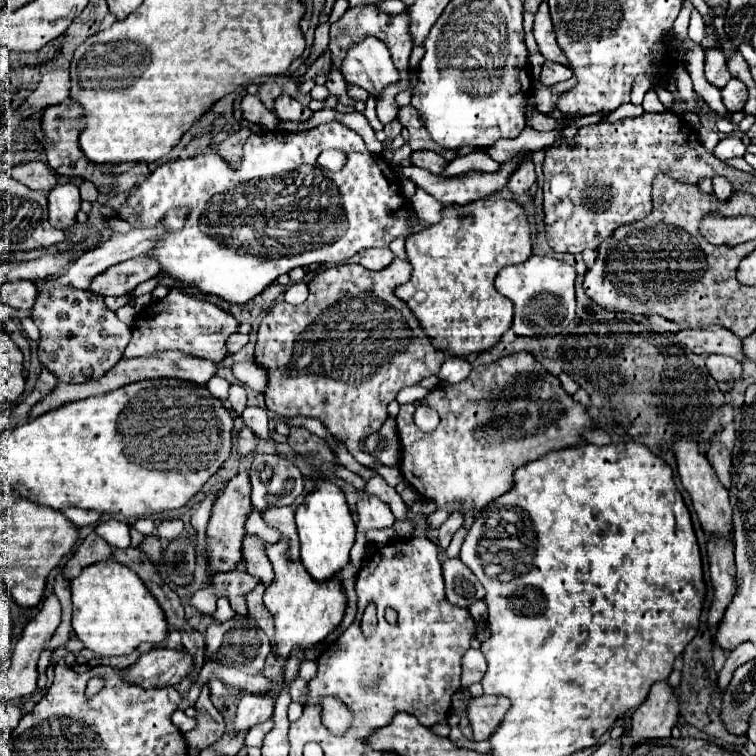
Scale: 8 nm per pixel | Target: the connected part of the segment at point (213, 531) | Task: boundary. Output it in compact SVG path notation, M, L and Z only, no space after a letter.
M239 472L235 478L229 480L225 490L219 494L217 502L213 504L209 528L207 528L207 538L209 538L209 564L217 572L227 572L233 570L235 564L241 560L241 542L243 542L243 524L247 516L251 514L251 482L247 472Z

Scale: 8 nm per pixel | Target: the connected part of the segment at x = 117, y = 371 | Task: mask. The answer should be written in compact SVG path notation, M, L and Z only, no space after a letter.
M159 352L155 356L147 356L147 358L123 358L119 360L111 372L103 374L101 378L97 380L89 380L85 384L59 384L47 398L43 398L41 402L37 402L31 410L31 418L35 416L41 416L53 408L59 408L61 404L67 404L67 402L75 402L75 400L83 400L83 398L89 398L89 396L97 396L97 394L105 394L105 392L111 392L119 386L125 386L125 384L131 384L131 382L139 382L139 380L147 380L147 378L179 378L179 380L187 380L187 382L193 382L193 384L199 384L199 386L207 386L207 382L217 374L217 364L211 362L211 360L203 360L203 358L197 358L197 356L187 356L187 354L181 354L181 352Z

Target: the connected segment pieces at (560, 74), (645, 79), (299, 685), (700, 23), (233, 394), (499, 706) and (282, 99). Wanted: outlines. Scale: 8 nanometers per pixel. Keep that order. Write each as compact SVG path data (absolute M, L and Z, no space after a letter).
M545 60L545 64L541 66L541 82L547 86L557 84L557 82L565 82L569 78L571 78L571 68L567 68L563 64Z
M637 76L633 84L630 102L636 106L641 105L646 92L652 87L655 76Z
M299 676L299 678L295 678L295 680L287 686L287 690L289 690L289 696L291 696L293 702L299 702L299 704L307 706L307 702L309 702L309 686L307 686L307 680L303 680L303 678Z
M697 10L691 14L691 30L688 30L688 34L690 39L699 45L706 35L704 20Z
M237 384L231 386L231 390L229 390L229 402L231 402L231 406L233 406L233 412L235 412L237 416L241 416L241 412L245 410L245 404L247 404L243 386L237 386Z
M477 696L467 702L467 716L473 730L473 740L485 740L495 724L503 718L503 712L509 708L509 700L505 696Z
M279 96L275 100L275 114L279 120L291 120L291 122L305 122L313 116L313 110L303 106L299 100L291 96Z

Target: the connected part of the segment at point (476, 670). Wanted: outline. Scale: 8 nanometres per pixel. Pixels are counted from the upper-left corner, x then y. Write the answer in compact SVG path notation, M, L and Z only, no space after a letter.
M469 648L465 654L463 654L463 672L461 672L461 684L467 688L471 682L477 682L483 678L485 674L485 656L481 650L475 650L475 648Z

